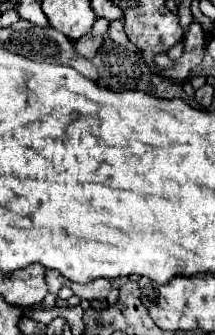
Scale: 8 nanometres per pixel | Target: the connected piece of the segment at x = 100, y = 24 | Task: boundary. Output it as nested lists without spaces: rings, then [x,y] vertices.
[[[103,17],[97,19],[95,25],[93,25],[93,29],[91,29],[91,33],[87,33],[87,35],[81,37],[79,41],[75,41],[75,49],[77,49],[83,57],[93,59],[95,53],[99,51],[101,43],[103,43],[105,37],[107,37],[109,25],[111,25],[111,21],[107,21],[107,19],[103,19]]]

